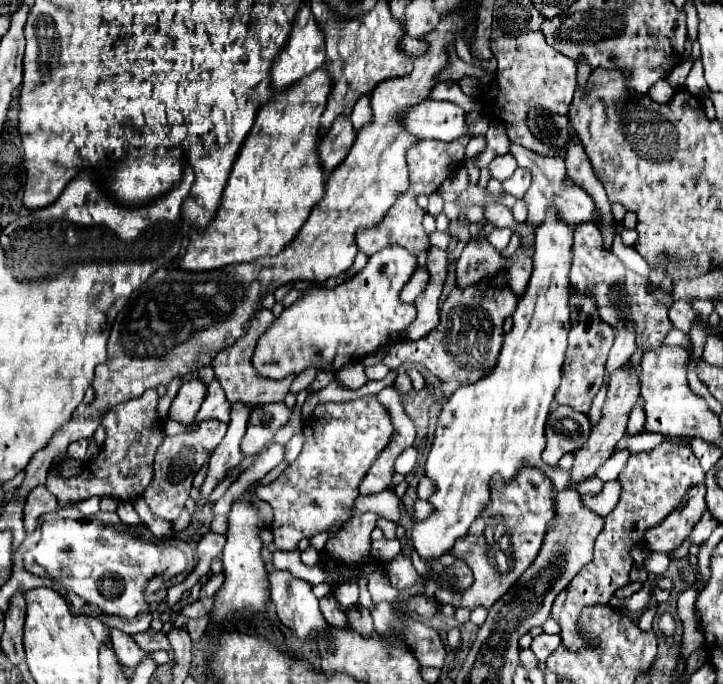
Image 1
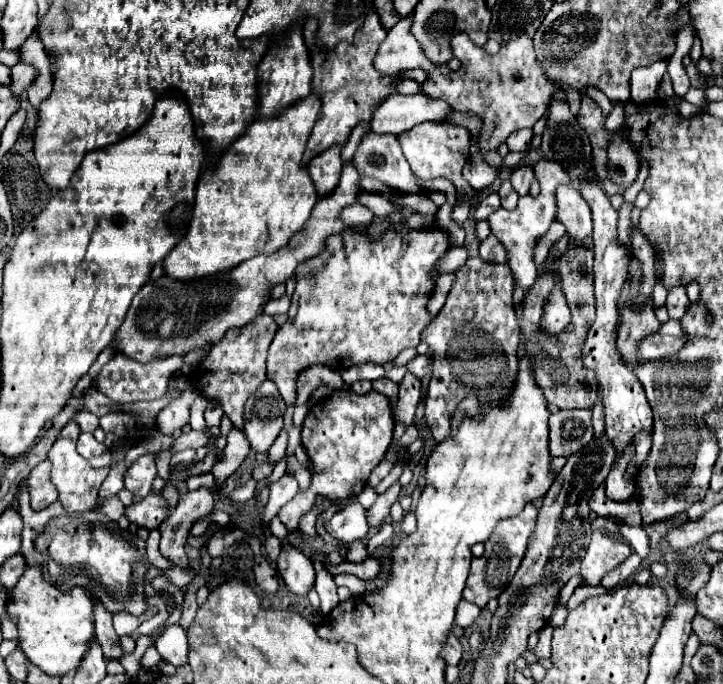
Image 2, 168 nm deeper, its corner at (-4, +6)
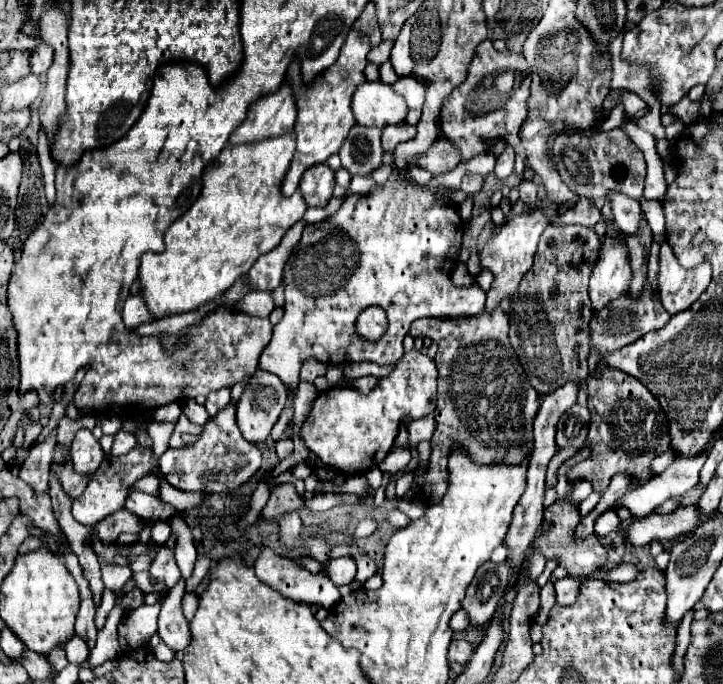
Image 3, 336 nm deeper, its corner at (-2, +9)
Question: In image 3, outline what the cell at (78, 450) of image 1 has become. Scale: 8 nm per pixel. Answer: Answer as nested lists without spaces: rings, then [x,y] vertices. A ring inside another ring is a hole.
[[[80,430],[72,442],[70,456],[76,472],[94,472],[102,464],[106,454],[102,452],[98,440],[90,430]]]

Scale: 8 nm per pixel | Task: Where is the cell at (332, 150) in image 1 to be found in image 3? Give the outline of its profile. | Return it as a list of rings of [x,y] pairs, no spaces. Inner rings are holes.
[[[314,164],[314,168],[306,170],[300,180],[300,192],[306,204],[316,208],[324,208],[328,204],[334,186],[334,170],[328,164]]]

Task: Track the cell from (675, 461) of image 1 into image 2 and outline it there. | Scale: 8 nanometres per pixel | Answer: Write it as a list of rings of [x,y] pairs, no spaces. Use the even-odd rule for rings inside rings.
[[[606,529],[592,531],[592,543],[582,561],[580,573],[584,577],[584,583],[590,583],[590,585],[598,585],[608,571],[612,571],[628,557],[628,547],[624,545],[620,547],[620,543],[616,543],[614,539],[608,539],[604,531]]]

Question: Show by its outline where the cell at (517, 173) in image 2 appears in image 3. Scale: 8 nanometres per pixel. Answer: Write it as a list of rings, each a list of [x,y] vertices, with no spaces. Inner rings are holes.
[[[520,180],[518,184],[518,192],[520,192],[520,200],[526,204],[526,206],[536,206],[538,202],[538,186],[534,182],[528,182],[528,180]]]

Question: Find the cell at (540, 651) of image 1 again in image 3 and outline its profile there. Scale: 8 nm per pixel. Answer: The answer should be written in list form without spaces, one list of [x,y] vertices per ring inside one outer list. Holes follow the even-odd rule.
[[[566,576],[554,582],[554,592],[556,592],[556,604],[566,606],[566,604],[574,604],[574,600],[578,600],[578,588],[582,586],[586,578],[584,576]]]

